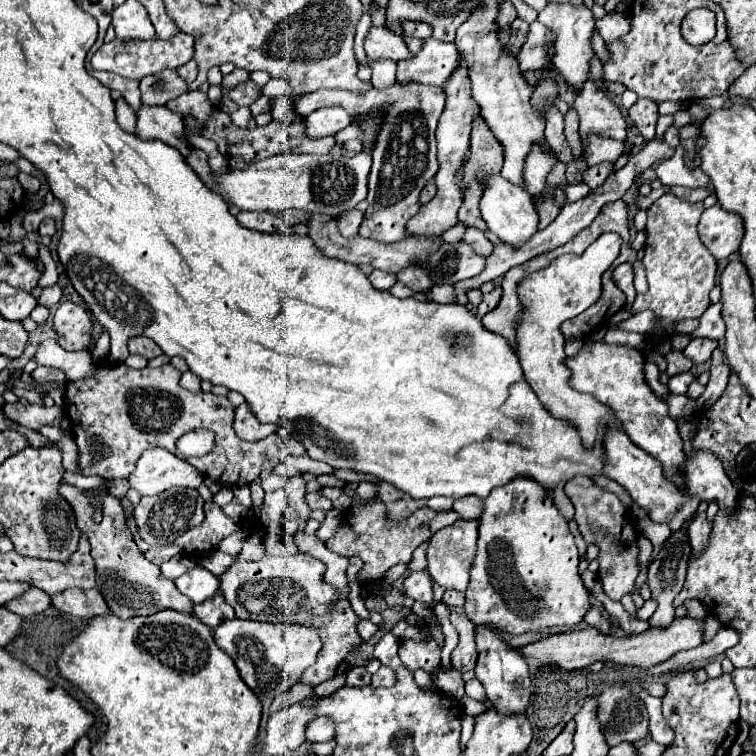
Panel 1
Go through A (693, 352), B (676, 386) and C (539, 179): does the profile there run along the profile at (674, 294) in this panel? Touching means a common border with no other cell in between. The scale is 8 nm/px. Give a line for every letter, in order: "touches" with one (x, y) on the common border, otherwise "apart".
A: apart
B: apart
C: apart

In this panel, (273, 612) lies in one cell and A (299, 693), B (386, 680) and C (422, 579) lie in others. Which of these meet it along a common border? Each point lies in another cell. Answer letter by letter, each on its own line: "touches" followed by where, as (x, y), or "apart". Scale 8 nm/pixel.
A: touches (307, 683)
B: apart
C: apart

